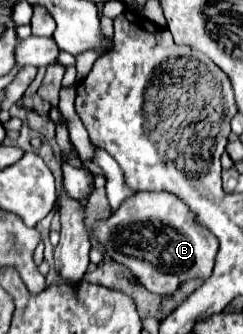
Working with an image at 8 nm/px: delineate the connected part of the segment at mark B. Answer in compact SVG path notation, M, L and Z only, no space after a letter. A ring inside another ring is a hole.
M139 192L135 198L127 200L113 216L109 216L107 222L97 224L97 238L107 250L107 256L131 268L135 278L149 292L155 292L155 294L171 294L185 280L191 280L191 278L207 280L211 276L215 256L217 256L217 246L215 244L205 246L205 232L209 230L197 224L193 212L189 212L189 206L183 200L177 200L177 196L169 192Z

